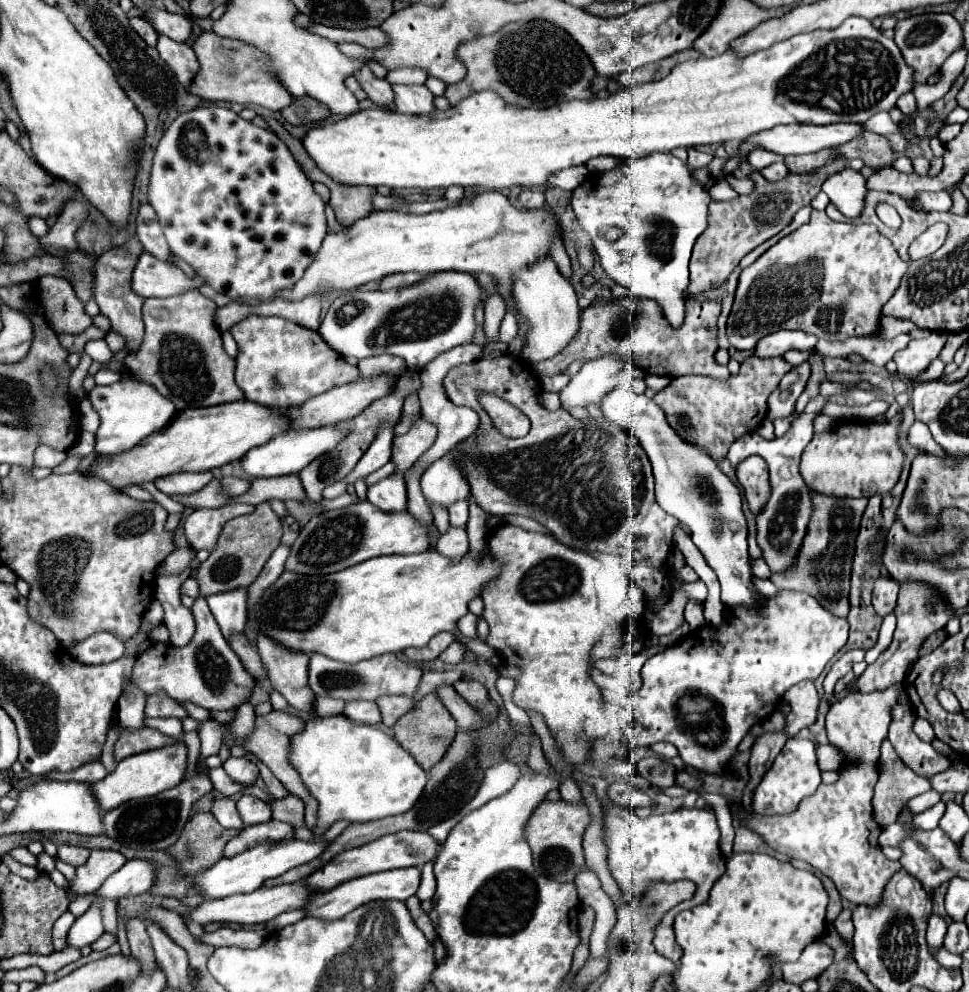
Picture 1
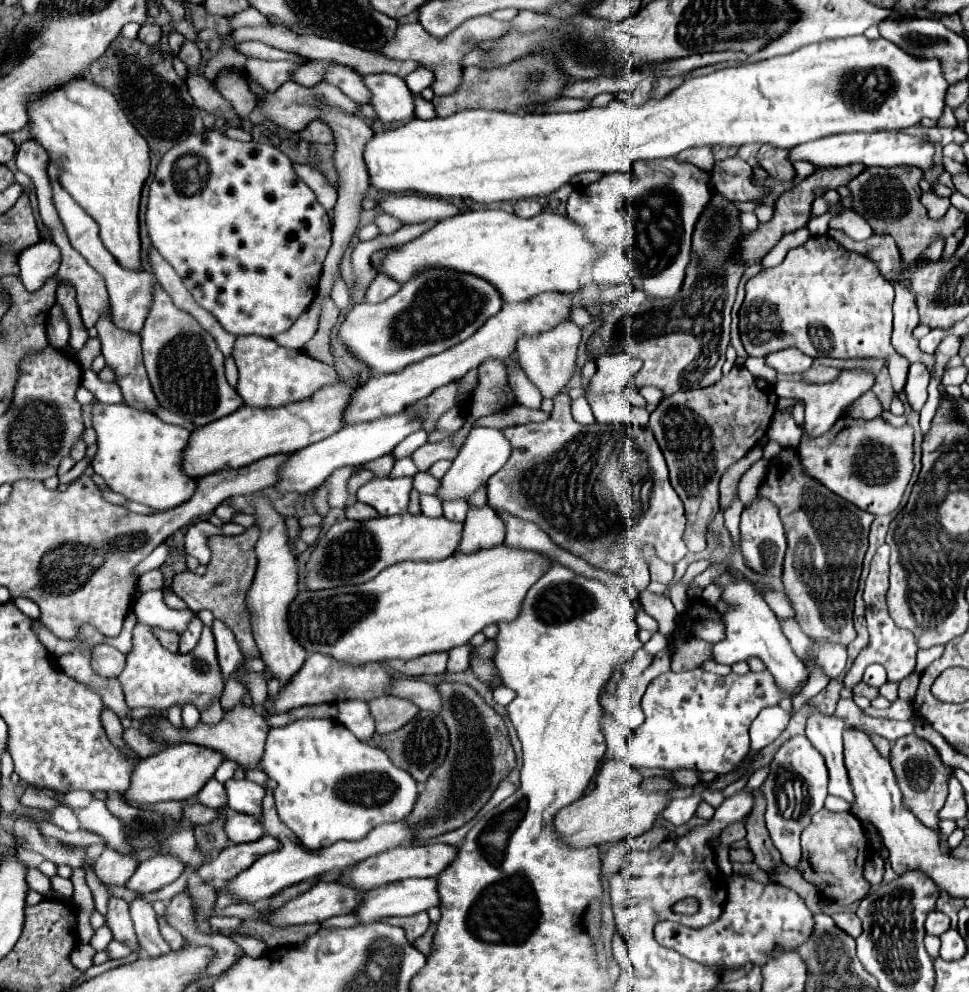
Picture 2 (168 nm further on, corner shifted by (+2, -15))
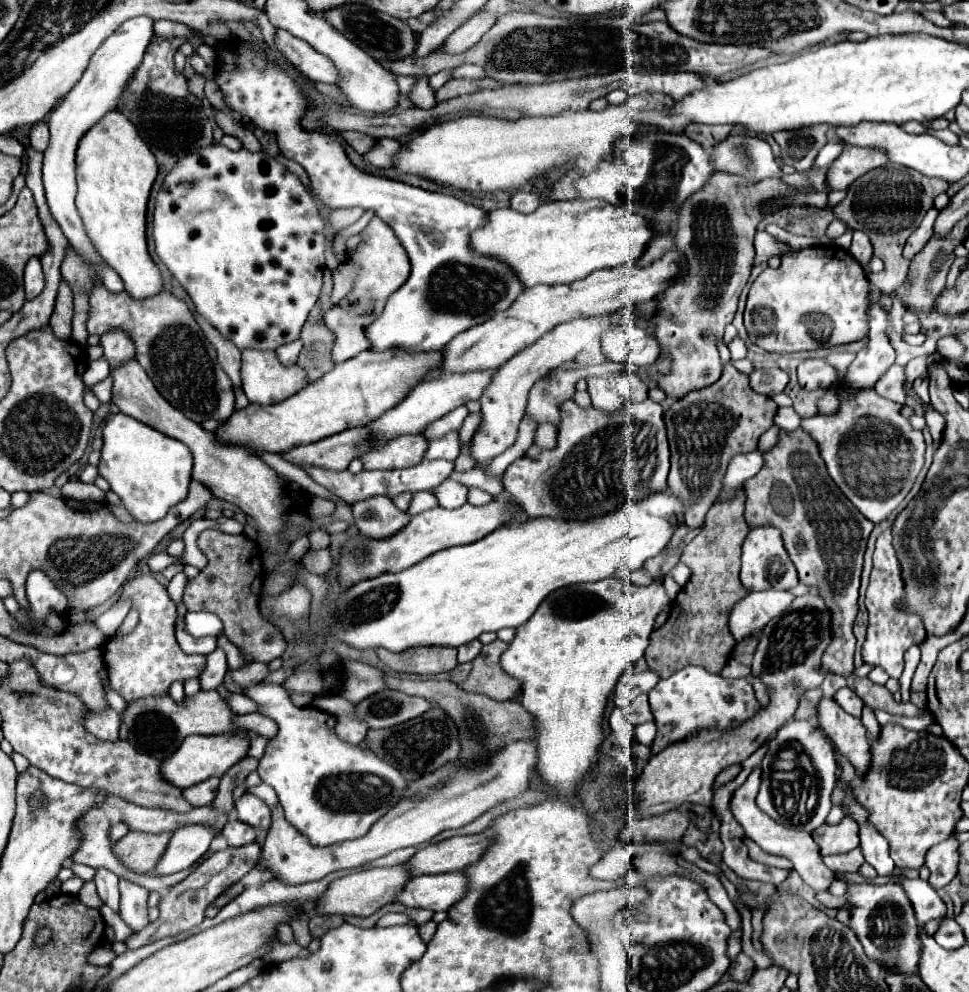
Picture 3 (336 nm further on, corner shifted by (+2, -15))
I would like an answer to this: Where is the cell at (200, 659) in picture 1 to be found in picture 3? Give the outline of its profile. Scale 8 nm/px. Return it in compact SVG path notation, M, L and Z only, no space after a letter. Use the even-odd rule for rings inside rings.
M141 574L129 580L129 590L125 588L123 594L129 596L133 606L139 610L139 624L129 636L103 644L103 660L111 688L129 702L147 696L165 696L175 680L185 682L197 678L203 672L207 658L199 654L189 656L179 648L173 632L175 604L167 596L167 590L153 576Z

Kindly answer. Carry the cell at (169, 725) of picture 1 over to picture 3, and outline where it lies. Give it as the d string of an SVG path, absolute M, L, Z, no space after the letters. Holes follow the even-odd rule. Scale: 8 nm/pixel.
M113 710L107 712L87 712L85 716L85 726L89 732L93 732L99 740L109 740L115 742L119 740L119 716Z

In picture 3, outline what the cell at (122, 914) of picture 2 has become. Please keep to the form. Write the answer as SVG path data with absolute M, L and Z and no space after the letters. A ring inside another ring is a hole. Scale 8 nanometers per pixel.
M101 868L95 874L95 884L97 884L97 894L103 900L103 904L107 904L115 914L119 914L119 900L121 900L119 878L113 872Z

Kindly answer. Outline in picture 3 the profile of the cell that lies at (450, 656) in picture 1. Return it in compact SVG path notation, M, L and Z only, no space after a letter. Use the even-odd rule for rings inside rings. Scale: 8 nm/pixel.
M473 640L473 642L469 642L469 644L463 644L463 646L459 646L457 648L457 662L459 664L463 664L463 662L471 662L477 654L479 654L479 650L481 650L481 642L479 640Z

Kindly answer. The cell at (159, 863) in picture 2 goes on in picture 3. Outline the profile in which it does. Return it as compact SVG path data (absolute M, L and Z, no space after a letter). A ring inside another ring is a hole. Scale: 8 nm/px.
M185 826L179 828L163 852L163 860L149 872L151 876L169 876L193 866L209 848L215 838L215 830L209 826Z

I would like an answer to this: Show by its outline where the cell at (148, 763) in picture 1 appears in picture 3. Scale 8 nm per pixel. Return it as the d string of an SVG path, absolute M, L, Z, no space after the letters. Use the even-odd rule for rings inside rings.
M223 734L223 736L187 736L183 744L173 752L173 756L161 762L161 776L171 786L189 788L191 784L199 784L211 776L223 776L233 764L245 758L249 742L243 734Z

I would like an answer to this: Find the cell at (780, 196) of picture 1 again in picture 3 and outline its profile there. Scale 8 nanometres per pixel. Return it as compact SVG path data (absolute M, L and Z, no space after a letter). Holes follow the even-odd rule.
M847 146L841 156L827 170L827 186L831 190L847 190L851 182L861 178L873 168L885 166L887 156L881 150L865 150L857 146Z

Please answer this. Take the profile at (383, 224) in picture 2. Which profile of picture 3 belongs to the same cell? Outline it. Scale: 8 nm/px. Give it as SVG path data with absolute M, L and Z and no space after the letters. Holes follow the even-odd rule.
M377 216L371 218L371 224L367 224L367 228L363 230L361 244L353 252L349 252L349 258L355 258L361 264L359 278L355 280L353 290L329 314L325 314L325 324L335 332L335 362L345 362L369 348L363 328L371 324L375 316L379 316L379 312L383 312L387 298L409 278L409 258L405 248L401 246L395 232Z

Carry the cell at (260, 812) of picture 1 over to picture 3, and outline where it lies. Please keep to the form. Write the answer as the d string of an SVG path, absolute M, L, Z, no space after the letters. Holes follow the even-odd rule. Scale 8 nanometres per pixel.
M229 818L229 822L223 826L221 834L227 838L229 846L245 846L245 844L255 842L255 838L257 838L257 830L251 828L249 824L243 824L237 818Z

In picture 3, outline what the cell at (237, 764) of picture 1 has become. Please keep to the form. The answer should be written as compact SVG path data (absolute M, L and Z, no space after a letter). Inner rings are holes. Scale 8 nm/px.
M245 792L241 798L235 800L235 810L237 818L249 826L267 830L271 824L271 810L267 808L267 804L263 804L263 800L251 796L251 792Z

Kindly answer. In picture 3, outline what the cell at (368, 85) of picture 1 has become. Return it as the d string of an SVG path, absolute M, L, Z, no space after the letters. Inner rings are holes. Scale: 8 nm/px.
M277 30L277 46L289 58L289 62L311 80L339 84L341 76L335 64L331 64L327 56L315 52L315 48L311 48L307 42L291 36L285 30Z

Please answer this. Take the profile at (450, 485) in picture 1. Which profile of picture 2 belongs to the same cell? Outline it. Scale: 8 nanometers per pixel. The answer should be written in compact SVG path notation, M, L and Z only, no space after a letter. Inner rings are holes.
M475 426L459 456L453 460L451 470L443 476L441 480L441 488L439 488L439 500L453 500L453 498L469 498L481 484L485 484L511 456L511 444L509 440L503 436L503 430L499 428L485 428L485 426Z

